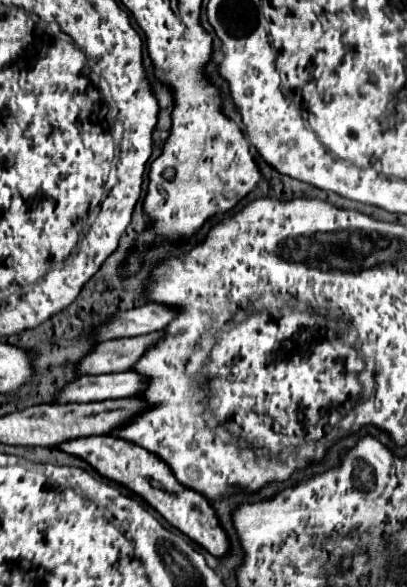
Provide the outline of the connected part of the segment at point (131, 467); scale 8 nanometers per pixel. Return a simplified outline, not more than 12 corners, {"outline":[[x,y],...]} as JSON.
{"outline":[[114,435],[58,449],[138,493],[212,555],[228,551],[208,499],[158,455]]}

